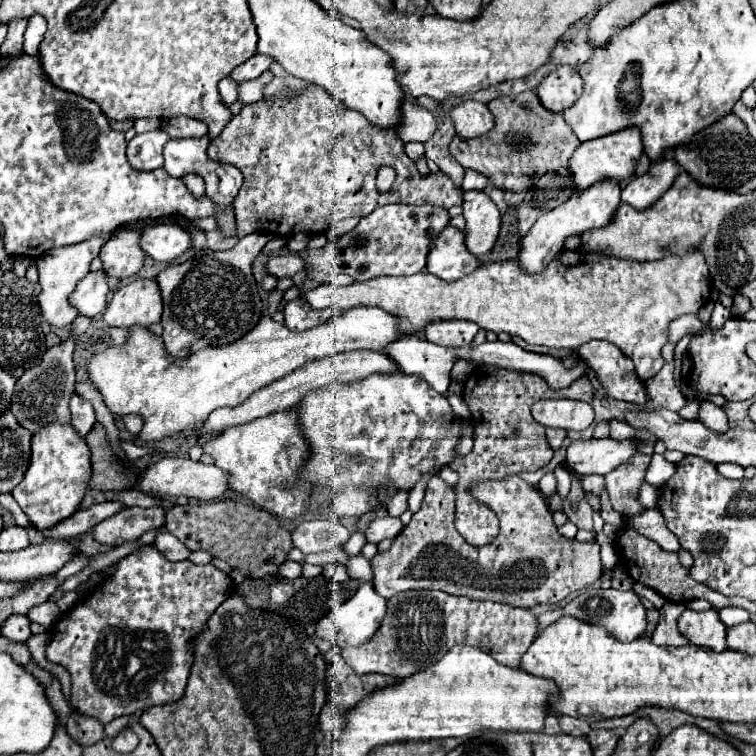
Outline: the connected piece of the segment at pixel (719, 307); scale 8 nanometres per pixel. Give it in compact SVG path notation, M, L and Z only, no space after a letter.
M719 296L719 300L715 302L715 310L713 310L711 322L709 322L711 328L721 328L723 326L723 322L731 316L731 304L733 304L733 298Z

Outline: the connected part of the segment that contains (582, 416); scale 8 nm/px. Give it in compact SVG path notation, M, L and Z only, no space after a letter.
M547 398L533 406L533 418L549 428L585 430L593 422L593 406L579 400Z

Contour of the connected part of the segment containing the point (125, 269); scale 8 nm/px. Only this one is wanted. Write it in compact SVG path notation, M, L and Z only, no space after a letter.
M119 228L117 234L101 248L99 256L107 276L129 278L143 268L145 252L139 248L139 236L139 230Z

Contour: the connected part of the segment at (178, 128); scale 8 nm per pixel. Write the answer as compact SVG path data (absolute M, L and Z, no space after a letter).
M191 118L165 120L161 128L173 138L201 138L207 134L207 126L203 122L191 120Z

